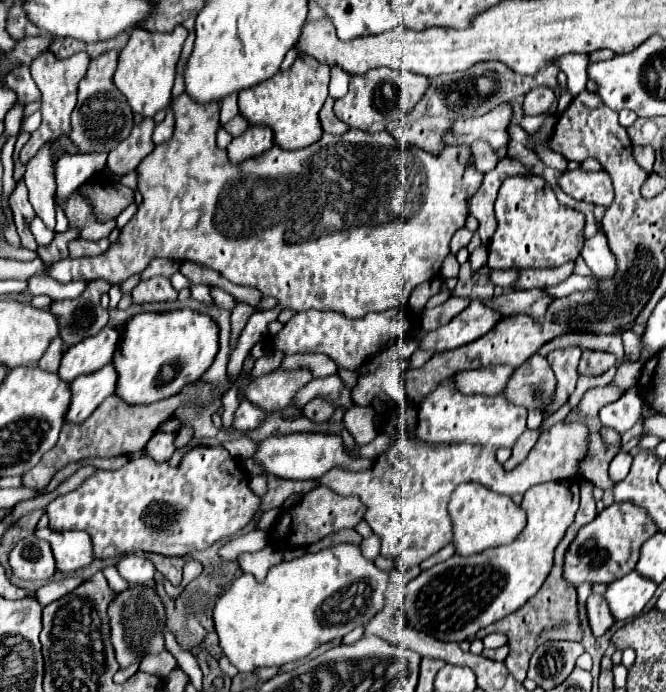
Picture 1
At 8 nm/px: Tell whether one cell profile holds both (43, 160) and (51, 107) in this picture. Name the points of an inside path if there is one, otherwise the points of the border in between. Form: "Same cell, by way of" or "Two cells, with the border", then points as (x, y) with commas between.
Two cells, with the border (26, 166), (47, 143), (54, 145), (55, 141), (63, 137), (70, 139)

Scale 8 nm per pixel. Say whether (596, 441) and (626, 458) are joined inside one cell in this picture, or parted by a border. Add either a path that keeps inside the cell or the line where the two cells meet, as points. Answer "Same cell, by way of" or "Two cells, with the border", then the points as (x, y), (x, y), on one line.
Two cells, with the border (615, 483), (615, 481), (612, 481), (612, 479), (610, 479), (609, 466), (611, 460), (621, 451)

